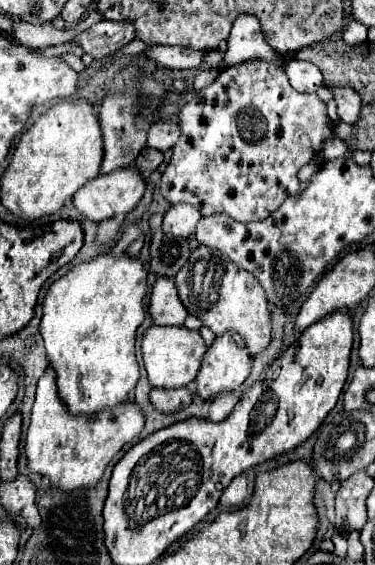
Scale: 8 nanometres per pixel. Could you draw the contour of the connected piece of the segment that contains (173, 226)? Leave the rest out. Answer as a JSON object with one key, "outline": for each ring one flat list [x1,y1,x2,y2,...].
{"outline":[[172,205,164,213,162,231,168,237,190,237,198,221,200,213,196,213,196,209,192,209,190,205]]}

